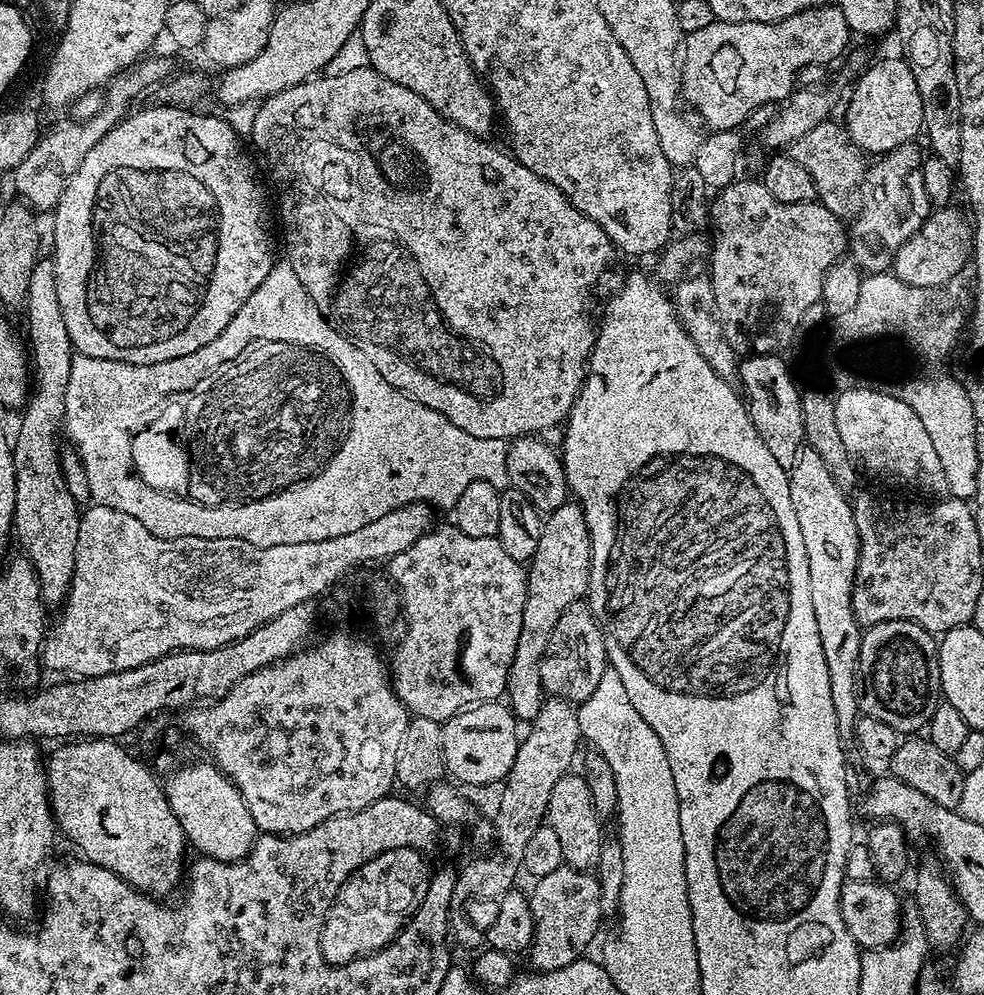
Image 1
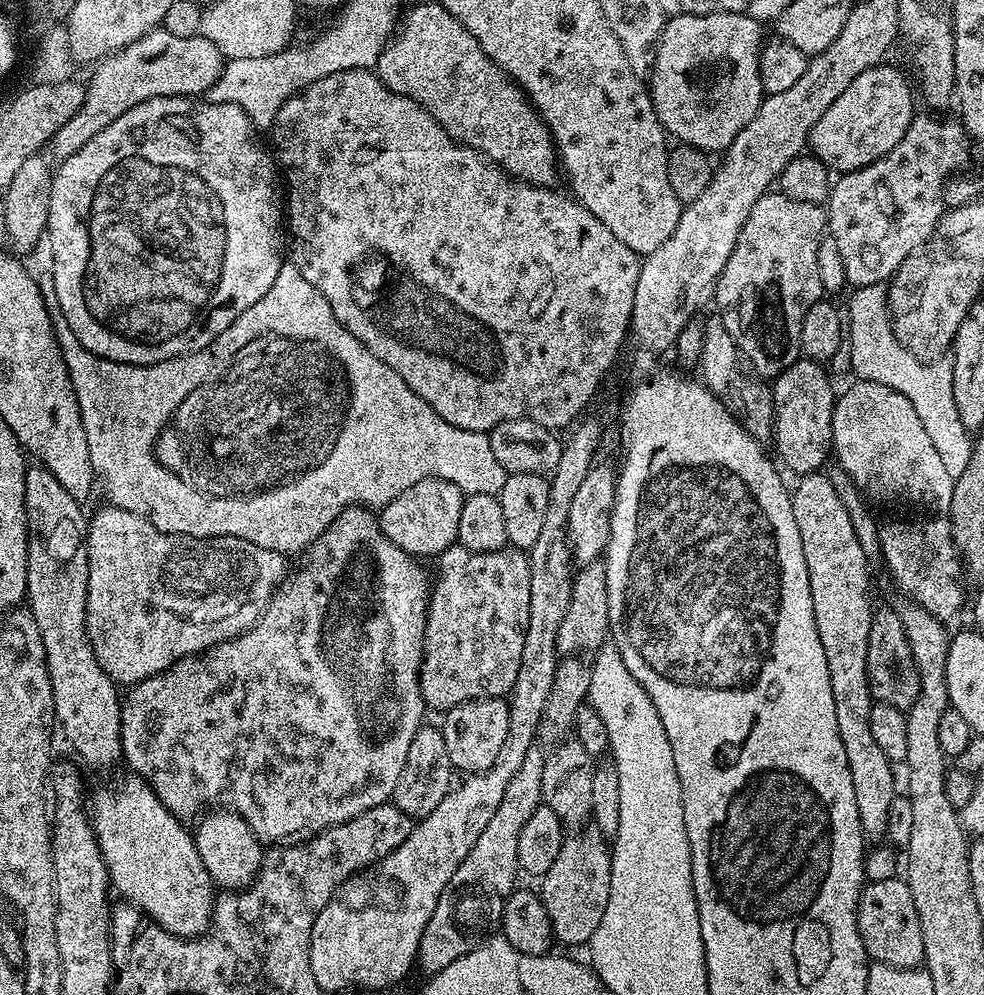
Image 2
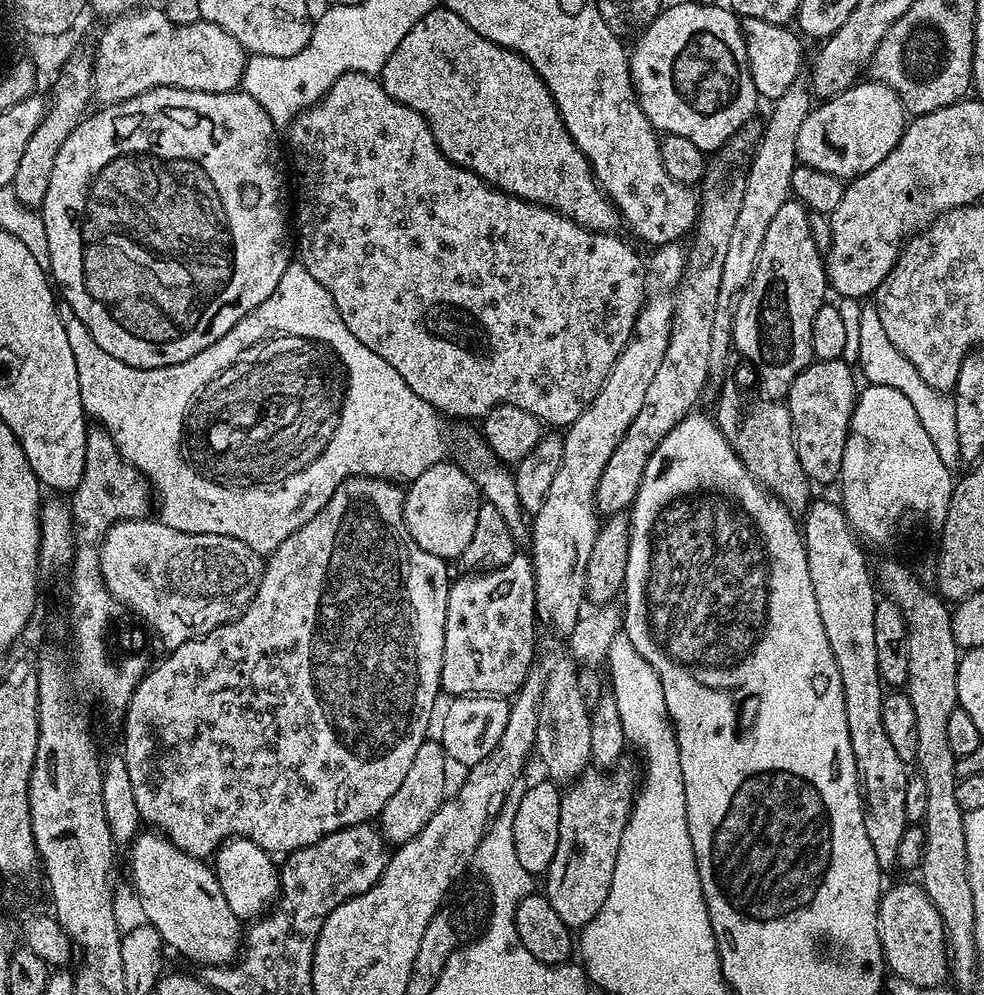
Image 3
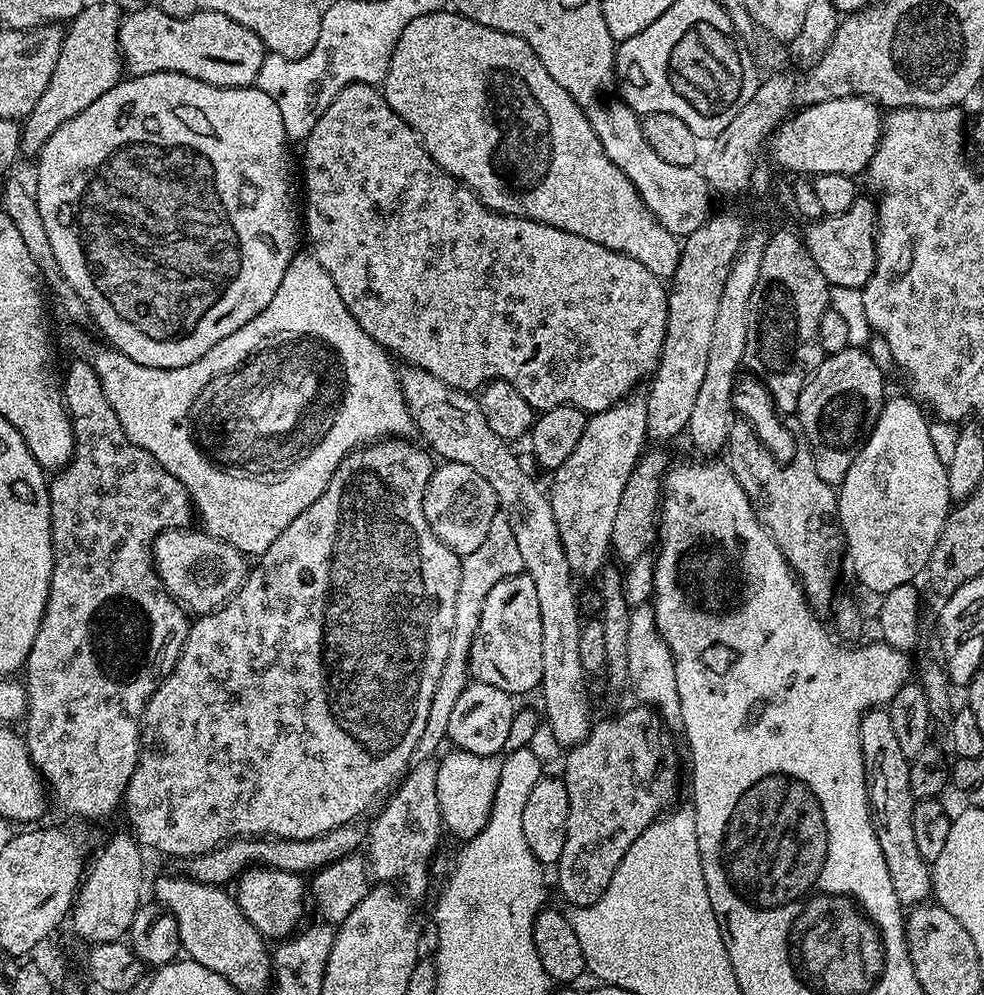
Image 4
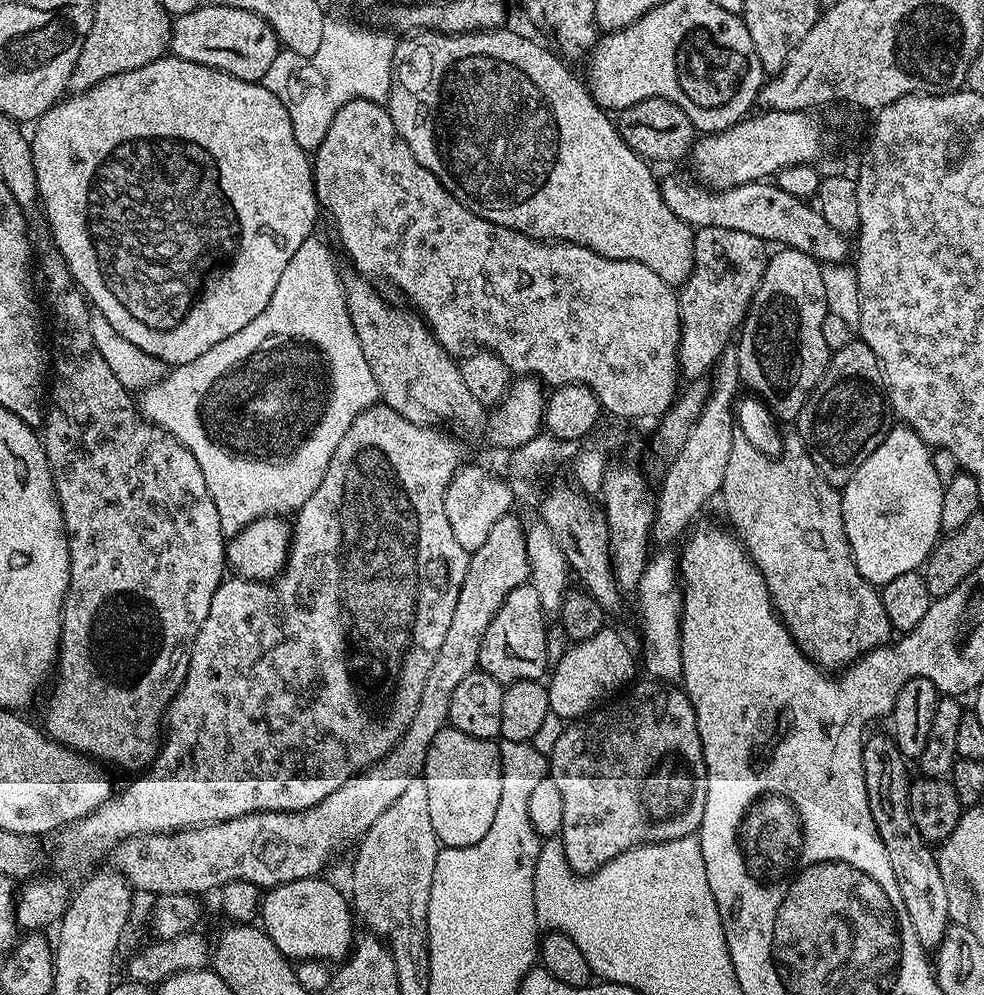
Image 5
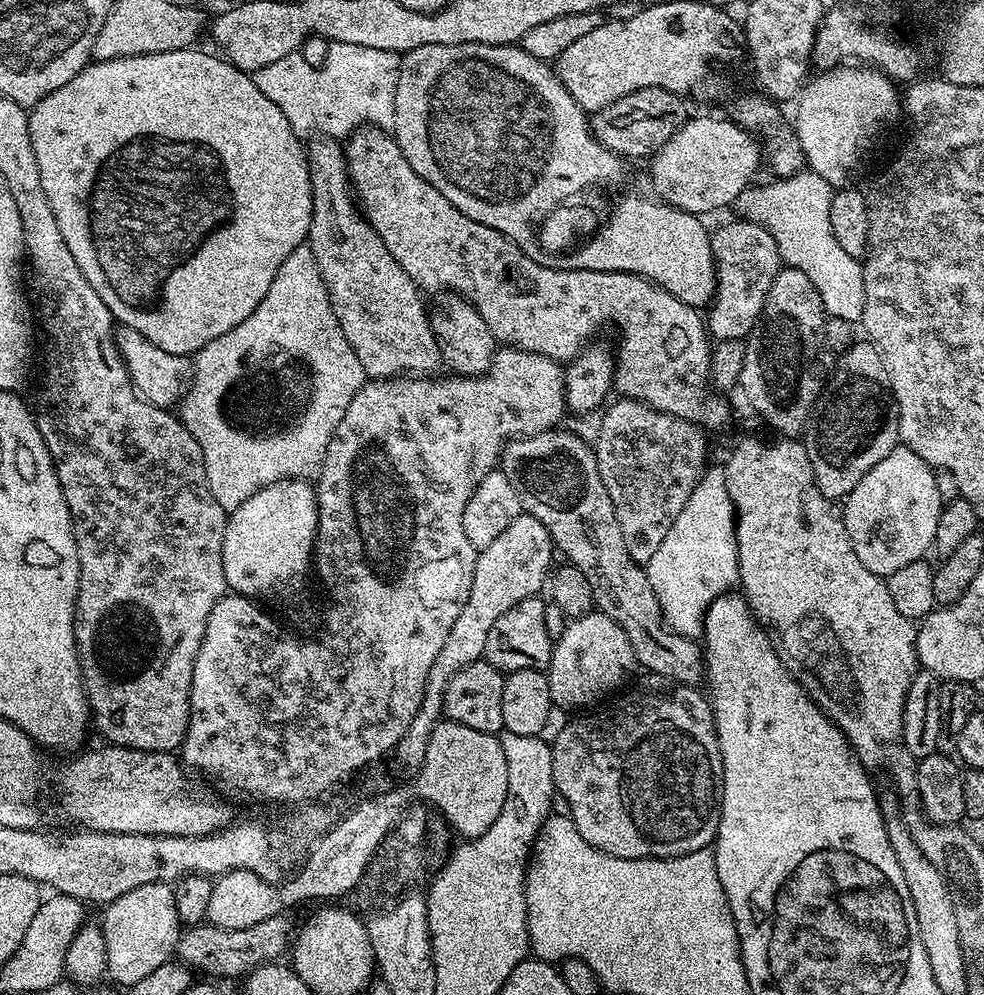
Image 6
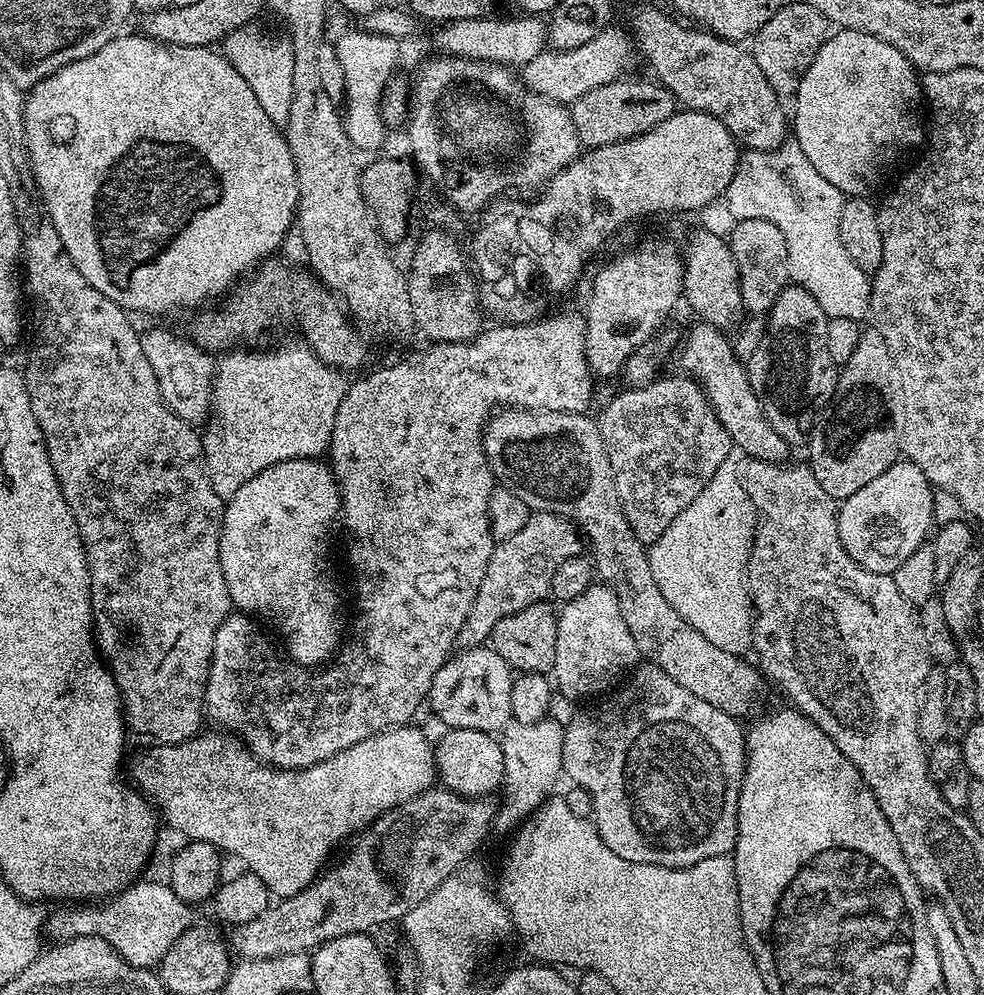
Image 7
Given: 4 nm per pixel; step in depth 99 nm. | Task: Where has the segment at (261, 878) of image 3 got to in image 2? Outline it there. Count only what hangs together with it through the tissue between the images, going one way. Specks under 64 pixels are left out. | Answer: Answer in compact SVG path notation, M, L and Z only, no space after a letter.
M212 810L196 826L194 839L198 846L198 854L202 858L202 866L206 866L212 883L217 889L243 890L255 881L266 852L259 838L241 816L233 812Z

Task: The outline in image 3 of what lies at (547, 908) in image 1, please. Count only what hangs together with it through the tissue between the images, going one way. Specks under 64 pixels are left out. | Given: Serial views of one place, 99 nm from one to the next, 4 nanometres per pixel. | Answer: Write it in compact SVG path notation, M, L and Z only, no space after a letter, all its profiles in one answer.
M589 770L563 793L558 850L546 873L546 895L550 906L558 910L558 918L573 930L586 927L594 914L602 910L602 902L606 902L610 894L618 846L638 792L637 777L620 771L612 770L605 774L600 770Z

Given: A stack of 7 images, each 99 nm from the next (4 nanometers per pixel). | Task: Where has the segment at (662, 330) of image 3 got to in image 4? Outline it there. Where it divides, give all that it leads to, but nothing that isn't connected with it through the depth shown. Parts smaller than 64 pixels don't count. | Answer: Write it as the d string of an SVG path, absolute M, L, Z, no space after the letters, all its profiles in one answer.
M633 394L606 411L595 413L589 419L578 446L574 446L574 454L570 454L570 458L555 469L552 492L550 488L547 497L558 526L566 562L577 577L595 577L605 567L604 559L610 556L611 530L618 502L621 501L627 479L646 448L647 409L647 399L643 395Z

